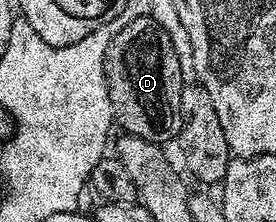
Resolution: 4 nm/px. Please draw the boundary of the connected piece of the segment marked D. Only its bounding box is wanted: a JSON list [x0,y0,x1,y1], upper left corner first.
[104,16,186,144]

